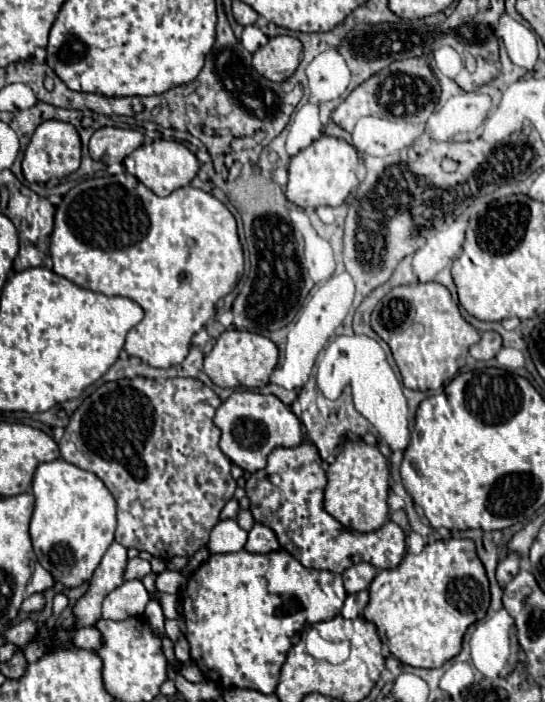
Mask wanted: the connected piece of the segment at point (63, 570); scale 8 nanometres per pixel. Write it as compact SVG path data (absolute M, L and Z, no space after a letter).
M64 459L40 463L34 473L32 491L36 507L30 523L30 537L36 559L64 587L76 587L90 581L102 555L114 543L114 497L94 473L66 463Z

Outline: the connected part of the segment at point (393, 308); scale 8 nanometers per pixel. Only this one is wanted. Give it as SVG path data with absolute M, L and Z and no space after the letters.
M418 283L418 285L402 285L394 287L380 303L374 307L370 315L370 325L374 333L384 339L394 355L394 361L400 369L402 383L408 389L414 391L436 391L444 385L448 385L460 367L466 365L468 357L468 347L478 343L480 333L460 315L458 305L452 301L450 291L442 287L440 283Z

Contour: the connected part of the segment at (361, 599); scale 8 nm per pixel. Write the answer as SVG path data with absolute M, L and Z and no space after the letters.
M360 591L356 595L348 595L346 601L344 601L344 607L342 607L342 617L344 619L354 619L354 617L360 617L364 607L368 605L368 591Z

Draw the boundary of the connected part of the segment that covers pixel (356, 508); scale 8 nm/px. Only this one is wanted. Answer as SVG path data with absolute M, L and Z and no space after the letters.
M346 441L344 451L328 467L326 477L328 485L324 489L324 509L342 525L348 525L358 533L370 533L378 531L388 521L388 469L378 447L366 445L364 441L356 445Z

